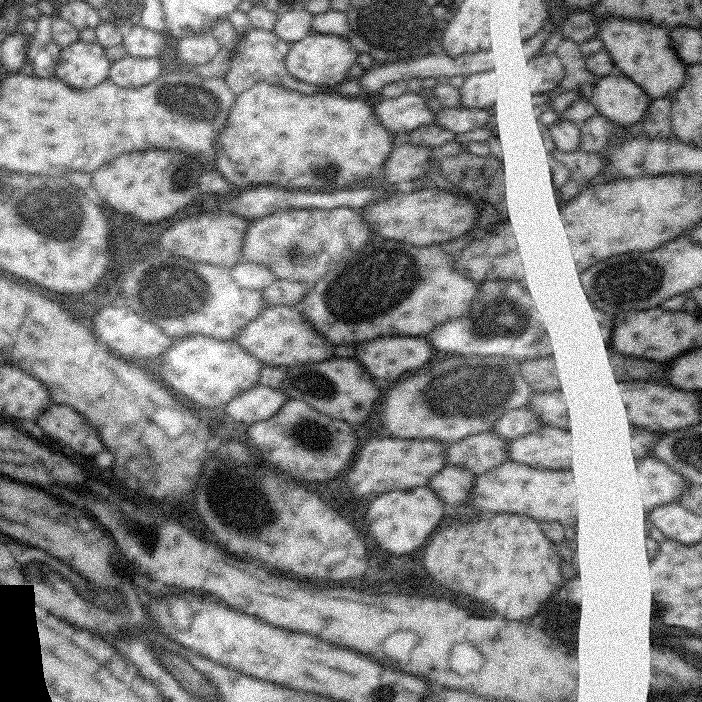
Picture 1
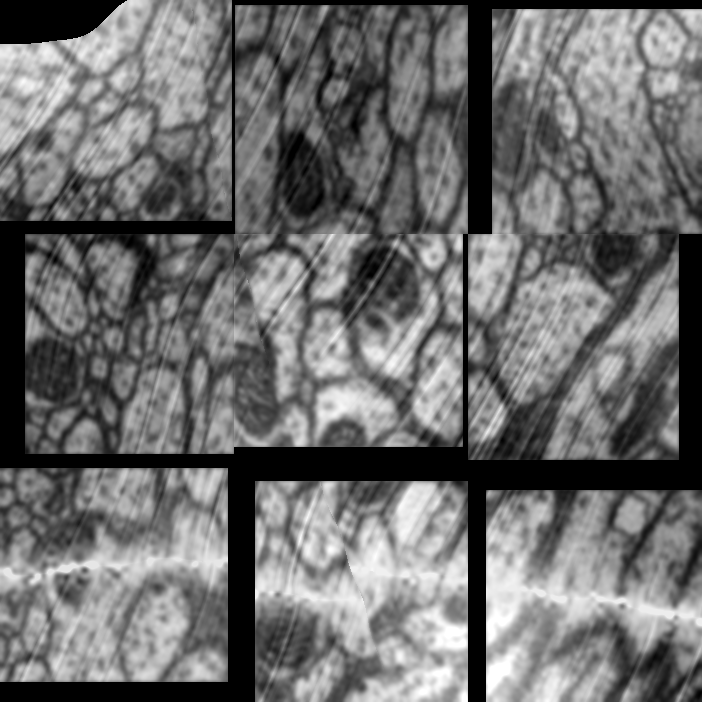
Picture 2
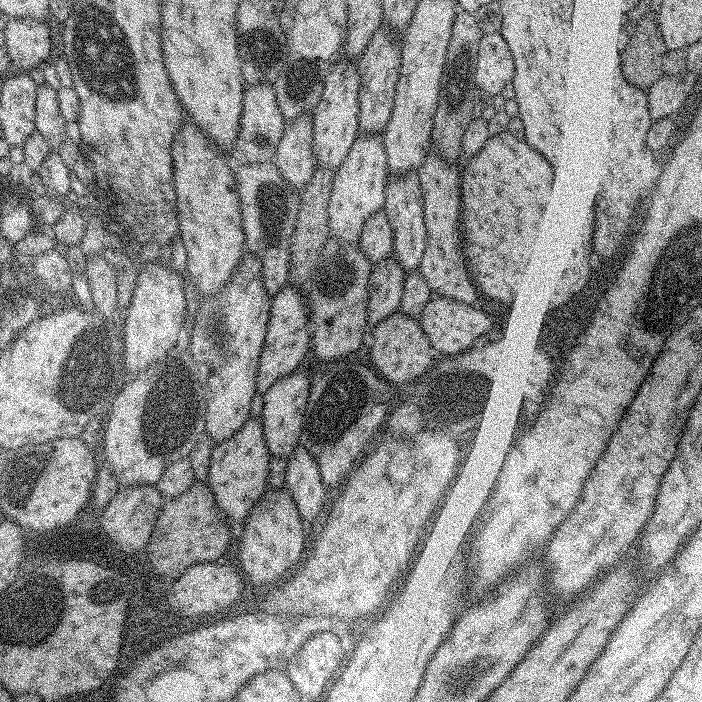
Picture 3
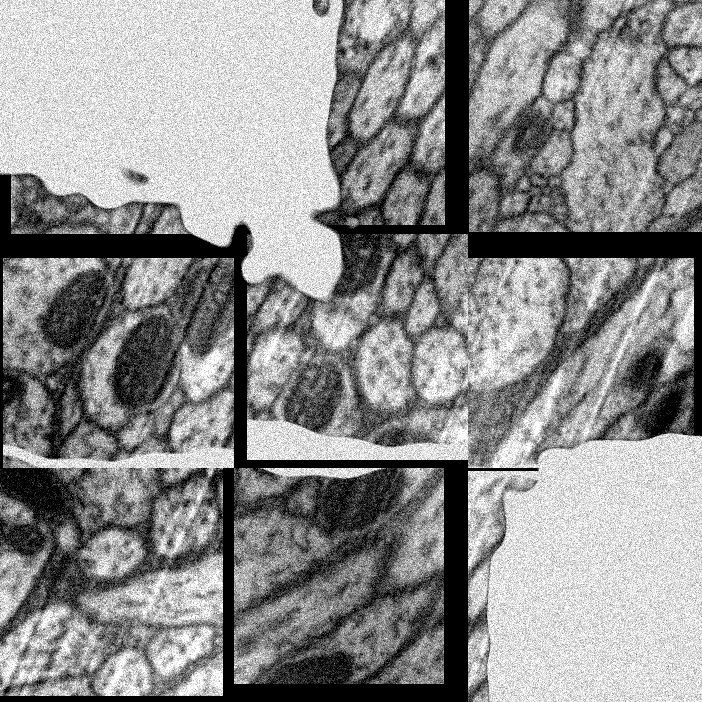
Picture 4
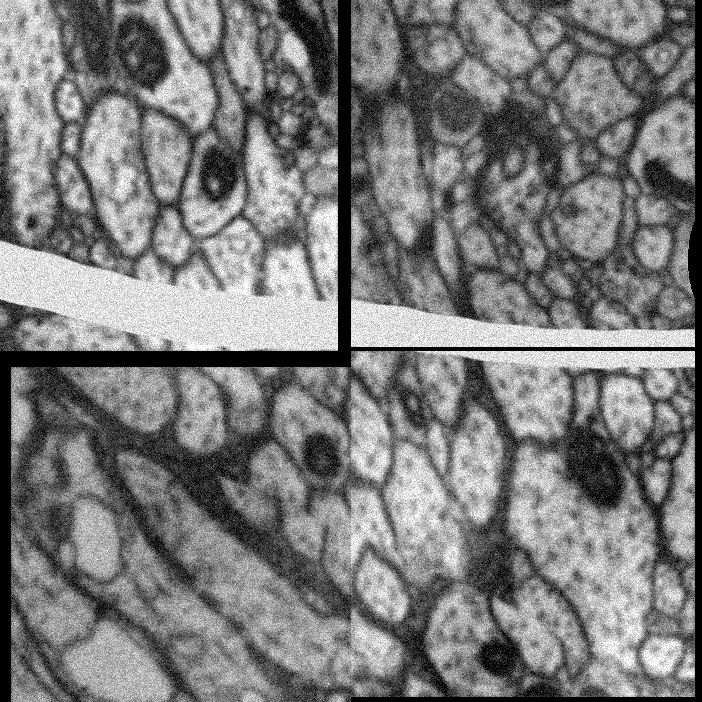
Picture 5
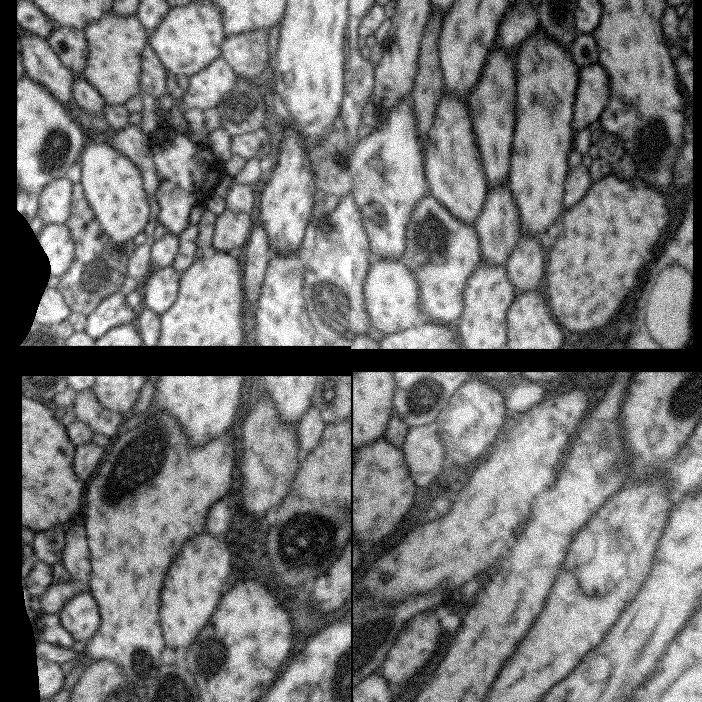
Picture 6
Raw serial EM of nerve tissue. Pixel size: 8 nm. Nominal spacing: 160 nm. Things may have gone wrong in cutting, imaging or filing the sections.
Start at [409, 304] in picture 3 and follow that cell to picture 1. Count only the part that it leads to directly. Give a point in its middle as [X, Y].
[452, 485]

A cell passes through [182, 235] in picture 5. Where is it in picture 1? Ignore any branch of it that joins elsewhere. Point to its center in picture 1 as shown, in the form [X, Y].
[476, 454]

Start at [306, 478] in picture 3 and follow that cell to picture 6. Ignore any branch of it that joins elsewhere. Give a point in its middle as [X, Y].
[422, 448]

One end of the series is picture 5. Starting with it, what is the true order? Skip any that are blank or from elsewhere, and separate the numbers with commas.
5, 6, 2, 1, 4, 3

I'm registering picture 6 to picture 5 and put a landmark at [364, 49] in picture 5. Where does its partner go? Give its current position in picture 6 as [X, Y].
[324, 22]

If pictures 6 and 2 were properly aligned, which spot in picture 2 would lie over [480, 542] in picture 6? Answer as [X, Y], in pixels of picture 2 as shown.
[457, 631]

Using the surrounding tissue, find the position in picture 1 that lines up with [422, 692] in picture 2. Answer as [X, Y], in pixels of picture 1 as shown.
[131, 457]

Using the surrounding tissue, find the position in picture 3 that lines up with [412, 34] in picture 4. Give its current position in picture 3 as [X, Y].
[358, 23]

